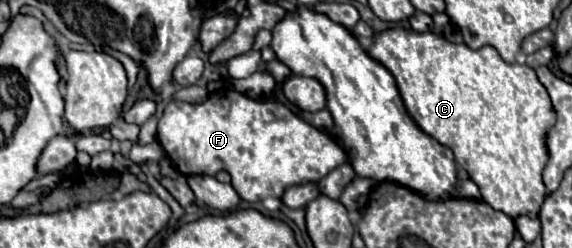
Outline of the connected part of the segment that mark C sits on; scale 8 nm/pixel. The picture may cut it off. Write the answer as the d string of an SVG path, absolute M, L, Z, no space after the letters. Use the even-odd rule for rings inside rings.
M406 29L378 33L376 43L368 53L394 75L404 105L418 127L438 143L452 149L456 165L460 165L478 185L484 203L512 219L522 215L536 217L540 213L548 195L542 181L542 169L548 161L546 139L548 129L556 123L556 111L552 109L552 101L534 69L520 63L506 63L490 45L472 51L464 43L456 45L446 41L442 35L414 33Z

